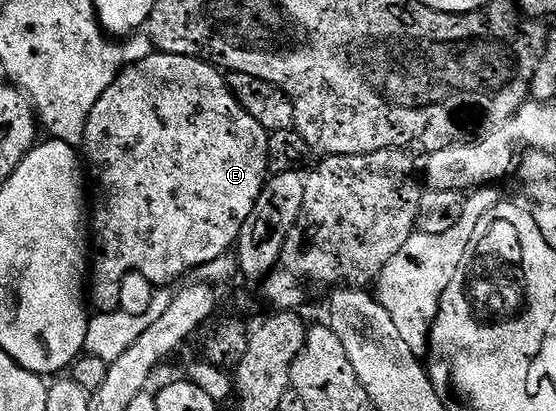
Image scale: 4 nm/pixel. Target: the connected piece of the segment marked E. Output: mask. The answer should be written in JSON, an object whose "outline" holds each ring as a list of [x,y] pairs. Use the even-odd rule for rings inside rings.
{"outline":[[[154,52],[150,56],[146,56],[146,60],[136,62],[132,66],[126,66],[121,70],[120,75],[114,80],[114,84],[110,84],[110,88],[106,88],[106,92],[102,92],[100,99],[94,104],[94,108],[90,112],[90,116],[86,120],[86,132],[84,133],[84,145],[82,147],[82,158],[86,163],[87,173],[90,175],[90,306],[93,311],[107,312],[119,307],[120,304],[120,285],[127,274],[141,274],[146,276],[146,280],[150,280],[153,287],[168,288],[183,276],[187,270],[195,271],[197,268],[210,264],[214,260],[218,260],[218,256],[229,253],[240,241],[240,233],[242,232],[242,224],[246,224],[246,220],[250,216],[250,212],[254,212],[254,204],[258,200],[258,196],[262,192],[264,183],[269,177],[267,156],[269,131],[262,128],[262,124],[258,124],[258,120],[254,120],[254,116],[250,116],[250,112],[246,112],[246,108],[242,108],[242,104],[238,104],[238,100],[233,96],[232,89],[228,87],[228,79],[219,69],[211,66],[208,62],[204,62],[200,57],[192,57],[190,55],[170,55]]]}

